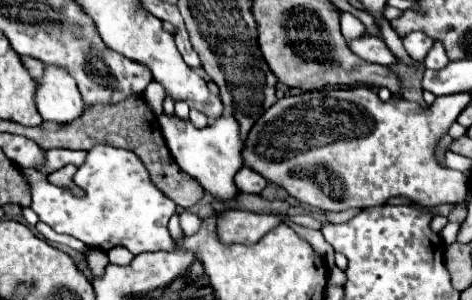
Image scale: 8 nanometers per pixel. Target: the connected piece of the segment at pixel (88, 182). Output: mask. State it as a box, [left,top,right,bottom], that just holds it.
[23,144,177,256]

